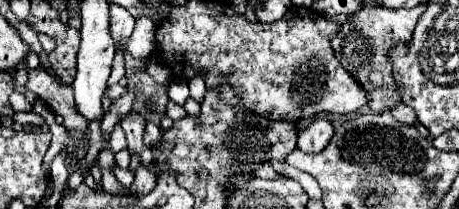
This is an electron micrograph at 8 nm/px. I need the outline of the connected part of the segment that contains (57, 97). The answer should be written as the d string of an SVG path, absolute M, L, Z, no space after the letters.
M43 66L37 68L27 68L27 82L25 88L35 92L45 104L65 120L67 130L77 130L87 134L89 122L83 118L83 114L77 112L75 100L73 100L73 88L71 84L59 82L55 76L51 76Z

